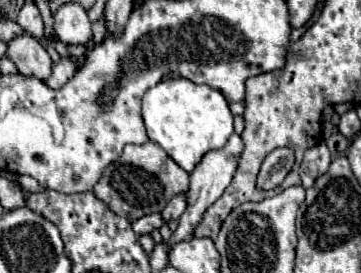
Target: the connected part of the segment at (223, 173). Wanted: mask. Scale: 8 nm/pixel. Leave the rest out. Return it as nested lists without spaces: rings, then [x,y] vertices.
[[[232,133],[232,137],[228,139],[228,143],[222,149],[214,149],[208,151],[202,161],[196,165],[196,169],[190,173],[190,189],[188,189],[188,209],[184,211],[184,215],[178,221],[178,229],[172,233],[170,243],[178,243],[184,239],[190,239],[194,233],[194,227],[198,225],[198,221],[202,219],[204,211],[226,191],[226,187],[230,185],[236,169],[238,169],[238,159],[242,153],[242,137],[238,133]]]

